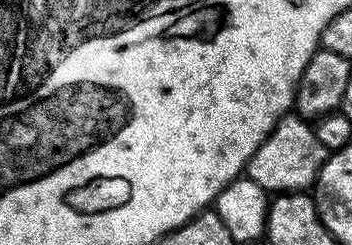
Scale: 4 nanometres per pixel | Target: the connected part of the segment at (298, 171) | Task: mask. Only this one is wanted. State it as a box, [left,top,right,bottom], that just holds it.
[246,114,328,192]

